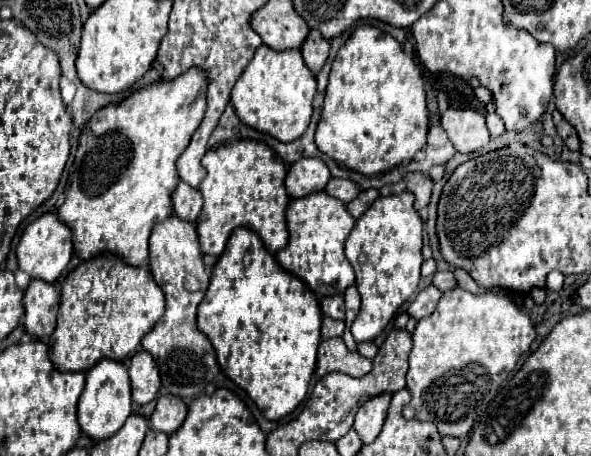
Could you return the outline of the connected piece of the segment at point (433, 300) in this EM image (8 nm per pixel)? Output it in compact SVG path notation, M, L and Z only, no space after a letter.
M436 286L424 288L424 290L416 296L416 300L408 306L408 310L406 310L408 316L414 318L414 320L422 320L422 318L430 316L430 314L436 310L436 304L438 304L440 296L442 296L442 292L440 292Z

